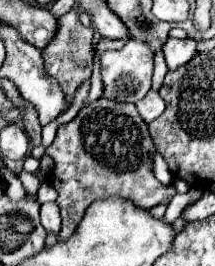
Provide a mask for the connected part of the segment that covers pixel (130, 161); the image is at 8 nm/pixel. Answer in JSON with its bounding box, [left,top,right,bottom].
[46,97,176,241]

